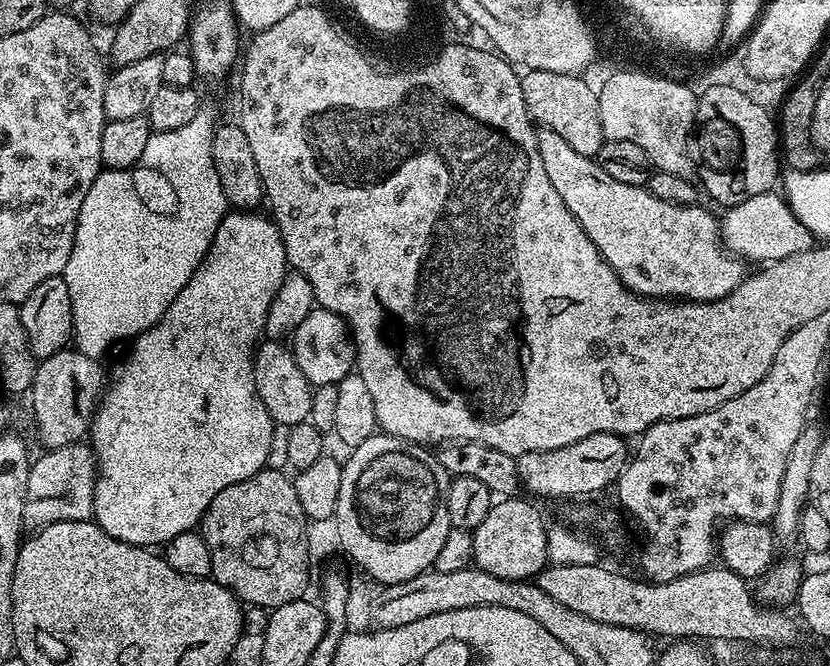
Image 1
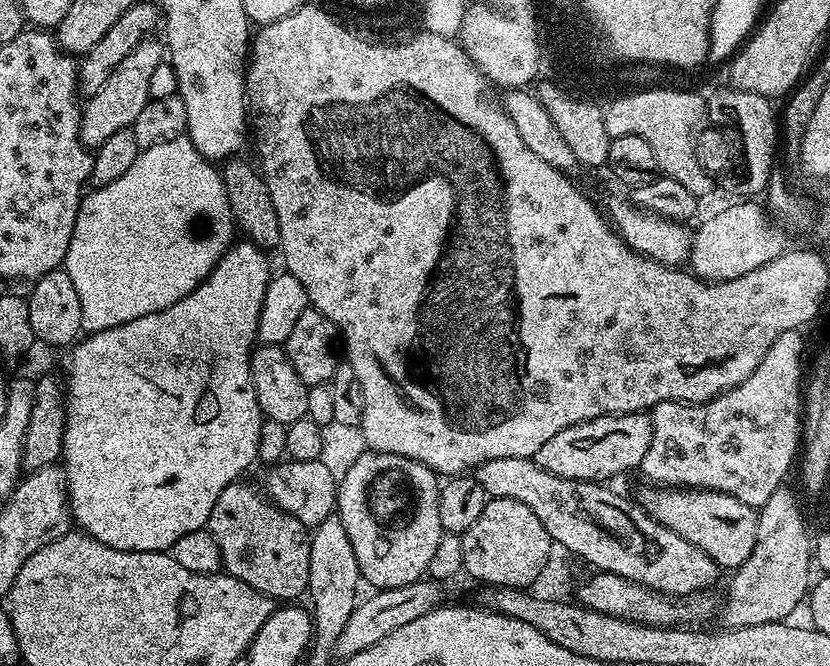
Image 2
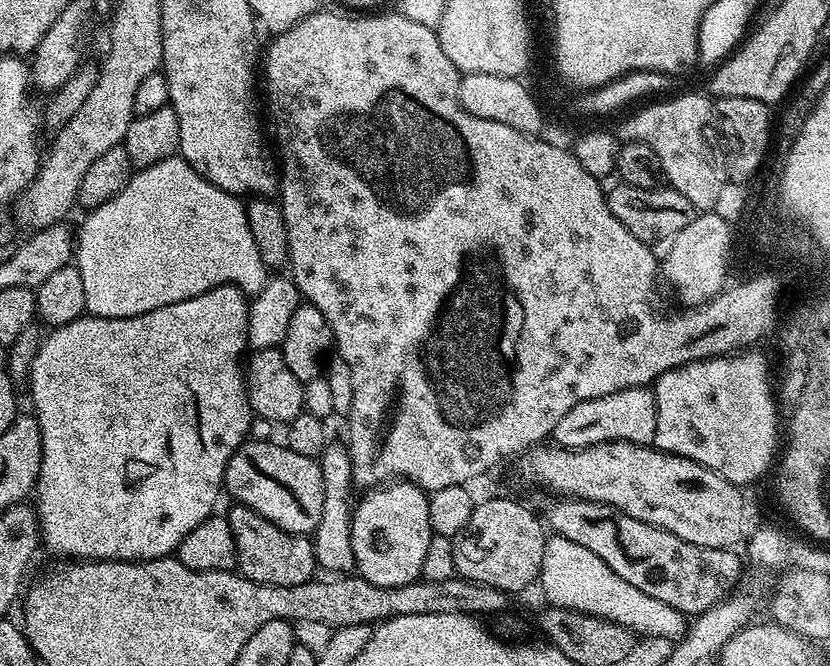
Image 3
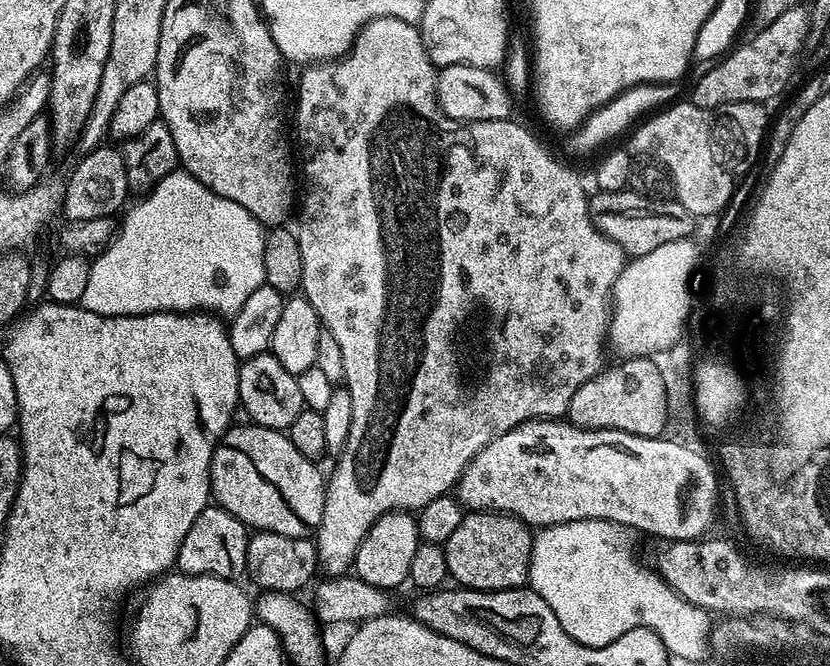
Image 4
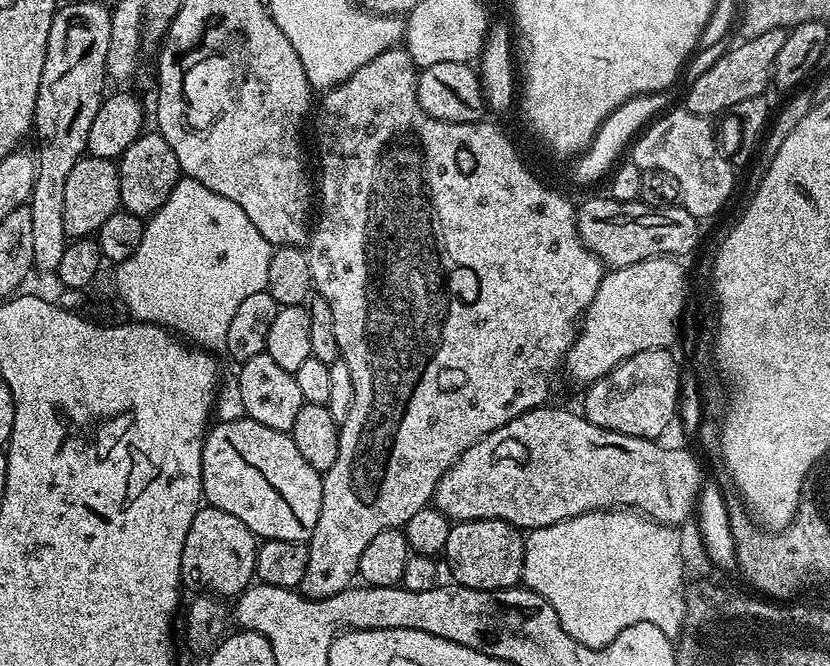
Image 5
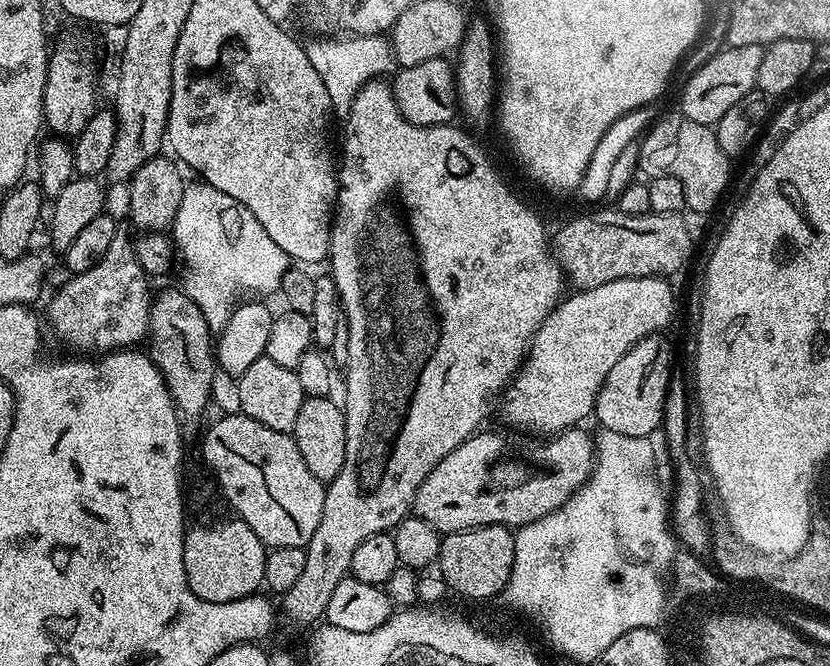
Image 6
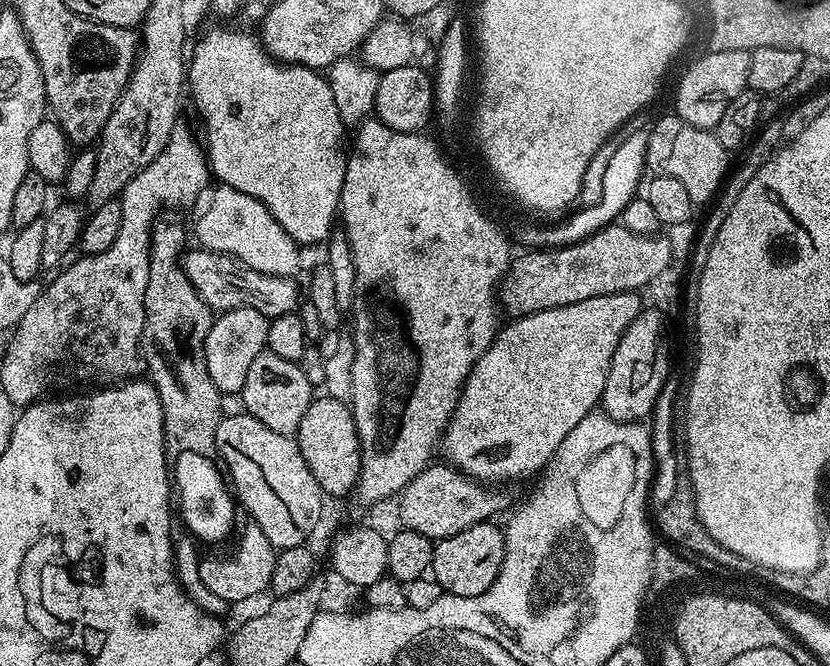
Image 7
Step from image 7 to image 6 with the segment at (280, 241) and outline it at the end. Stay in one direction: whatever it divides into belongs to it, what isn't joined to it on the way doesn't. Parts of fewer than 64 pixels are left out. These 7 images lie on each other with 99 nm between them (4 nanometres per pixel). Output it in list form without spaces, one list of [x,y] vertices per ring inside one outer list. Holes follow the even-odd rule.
[[[203,182],[195,183],[189,183],[184,189],[181,205],[170,229],[170,239],[179,259],[181,256],[188,267],[184,272],[182,291],[197,304],[206,322],[211,325],[211,331],[219,334],[233,308],[237,307],[241,299],[240,292],[275,293],[288,272],[290,261],[282,246],[277,246],[274,238],[262,230],[262,222],[258,222],[258,218],[254,218],[254,214],[250,214],[242,202],[230,198],[230,194],[222,194],[222,190],[214,186]]]

